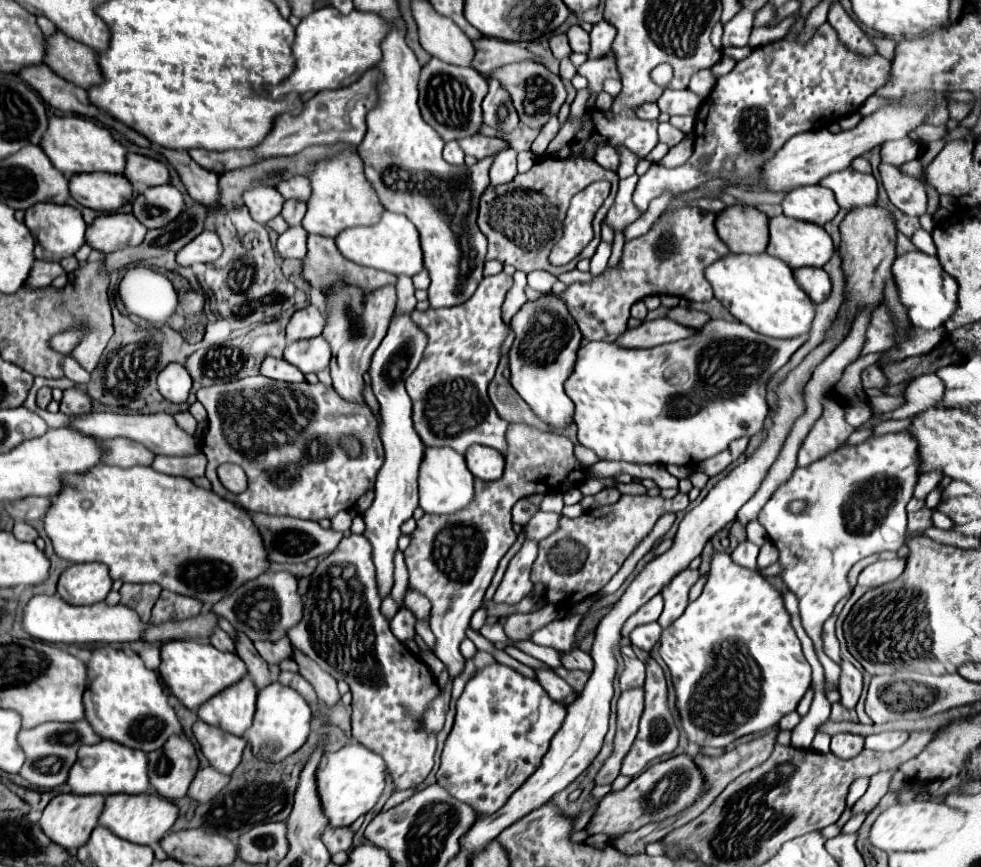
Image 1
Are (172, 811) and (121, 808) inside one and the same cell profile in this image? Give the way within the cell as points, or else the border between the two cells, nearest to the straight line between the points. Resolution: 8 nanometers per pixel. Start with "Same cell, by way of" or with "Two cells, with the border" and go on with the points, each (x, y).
Same cell, by way of (146, 811)

